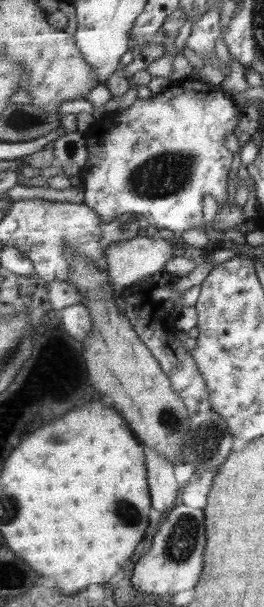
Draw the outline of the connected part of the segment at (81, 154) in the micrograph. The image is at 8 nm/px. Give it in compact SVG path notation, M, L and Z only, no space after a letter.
M79 131L61 136L54 142L55 164L63 169L63 175L67 178L72 175L79 175L82 167L88 161L88 149L86 149L86 139Z

